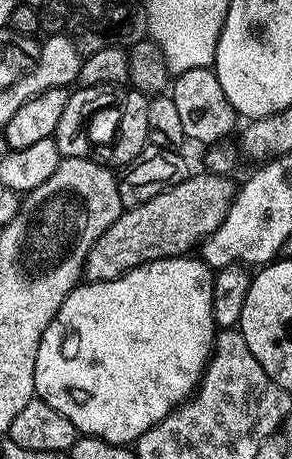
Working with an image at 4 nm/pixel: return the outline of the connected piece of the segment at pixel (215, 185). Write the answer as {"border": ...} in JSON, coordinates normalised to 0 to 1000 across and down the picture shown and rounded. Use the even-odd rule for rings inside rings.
{"border":[[[654,379],[637,392],[534,423],[500,440],[479,440],[462,453],[438,453],[329,519],[329,527],[301,545],[288,569],[288,601],[298,612],[394,610],[455,584],[483,575],[503,575],[524,566],[558,566],[592,558],[634,558],[661,551],[688,534],[705,516],[723,514],[753,492],[753,484],[774,473],[774,460],[788,453],[788,440],[801,434],[805,403],[788,403],[774,388],[753,383],[675,383]]]}

